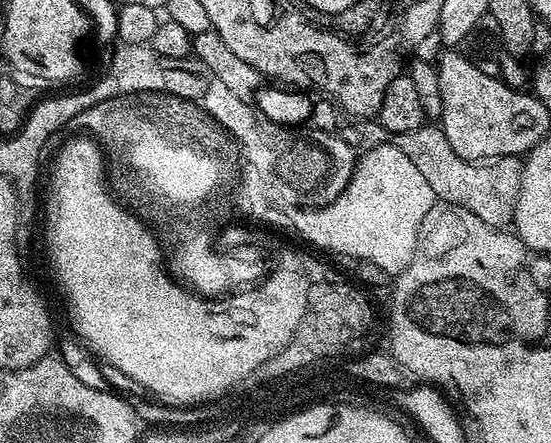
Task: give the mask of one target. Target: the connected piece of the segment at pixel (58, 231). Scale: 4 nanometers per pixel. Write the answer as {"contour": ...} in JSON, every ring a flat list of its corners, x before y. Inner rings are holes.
{"contour":[[88,136,71,137,55,155,53,167,53,211,49,214,49,258,53,261,53,270,61,281,61,290,65,293,65,302,69,305,69,318,73,321,73,330,106,362,114,366,125,378,138,382,143,389,148,390,152,397,161,394,168,399,191,399,194,397,206,397,209,393,224,389,231,382,236,382,242,374,247,374,257,363,265,361,273,351,284,345,285,339,292,333,296,326,297,318,300,317,304,306,304,294,302,282,293,274,277,274,268,285,262,285,256,293,247,293,243,296,236,293,228,295,224,300,210,300,202,298,196,293,190,293,175,283,167,273,167,267,163,261,161,247,157,245,157,239,153,237,148,226,130,212,114,195,107,185,107,167,101,153,100,146]]}

